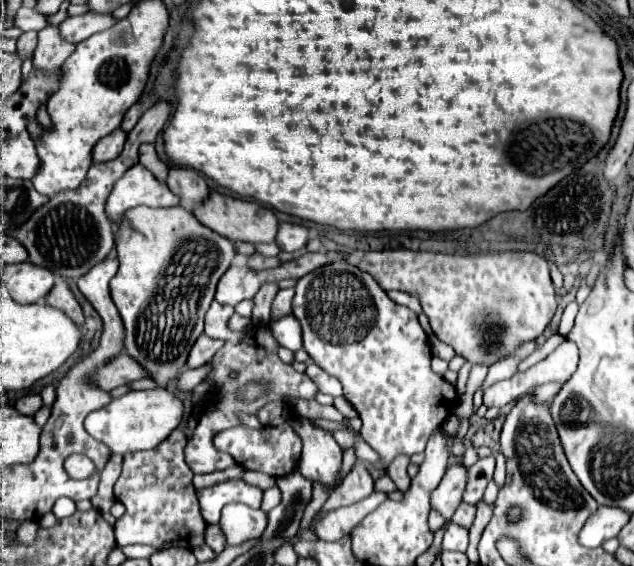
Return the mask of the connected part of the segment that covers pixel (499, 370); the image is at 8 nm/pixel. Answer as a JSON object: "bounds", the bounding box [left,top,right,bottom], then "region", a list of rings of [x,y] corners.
{"bounds":[483,342,535,388],"region":[[[531,342],[531,344],[523,344],[515,356],[509,356],[509,358],[503,358],[503,360],[491,364],[491,366],[489,366],[489,374],[487,374],[485,382],[483,382],[483,388],[491,386],[491,384],[495,384],[495,382],[499,382],[499,380],[511,378],[511,376],[517,372],[517,364],[519,364],[525,356],[529,356],[533,350],[535,350],[535,344],[533,344],[533,342]]]}

